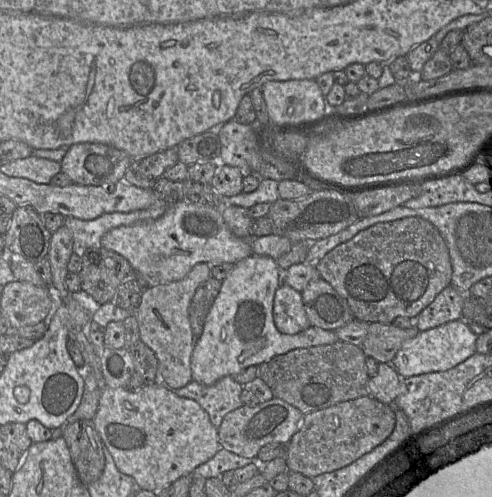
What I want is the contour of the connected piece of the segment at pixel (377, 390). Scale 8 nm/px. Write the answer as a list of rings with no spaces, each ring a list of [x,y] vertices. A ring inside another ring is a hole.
[[[378,363],[375,375],[367,382],[368,395],[377,401],[392,405],[400,393],[401,377],[391,363]]]

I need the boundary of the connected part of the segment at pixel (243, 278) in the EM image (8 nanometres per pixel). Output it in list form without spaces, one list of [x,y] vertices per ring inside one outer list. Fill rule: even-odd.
[[[252,254],[235,264],[229,275],[222,280],[220,291],[205,319],[202,335],[195,342],[191,357],[192,380],[210,386],[223,377],[239,374],[250,366],[259,366],[270,361],[273,357],[291,350],[327,345],[339,341],[333,330],[311,326],[293,335],[278,332],[273,321],[272,311],[275,292],[281,284],[282,271],[276,260],[269,256]]]

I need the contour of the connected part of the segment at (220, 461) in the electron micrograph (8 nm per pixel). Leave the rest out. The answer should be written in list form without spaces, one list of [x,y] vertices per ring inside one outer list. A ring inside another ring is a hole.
[[[220,449],[214,457],[207,462],[199,465],[191,473],[193,479],[196,478],[217,478],[226,471],[234,471],[248,464],[254,463],[258,466],[265,463],[260,463],[256,458],[244,458],[234,454],[228,450]]]

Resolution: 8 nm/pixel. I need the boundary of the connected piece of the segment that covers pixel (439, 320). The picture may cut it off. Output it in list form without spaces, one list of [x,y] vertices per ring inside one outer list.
[[[449,284],[413,319],[414,326],[422,332],[461,319],[465,295]]]

